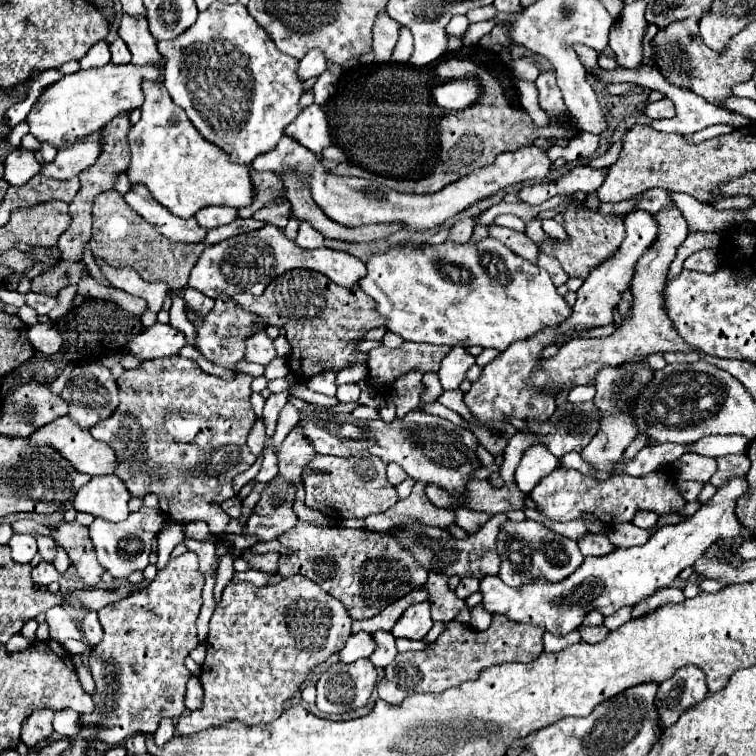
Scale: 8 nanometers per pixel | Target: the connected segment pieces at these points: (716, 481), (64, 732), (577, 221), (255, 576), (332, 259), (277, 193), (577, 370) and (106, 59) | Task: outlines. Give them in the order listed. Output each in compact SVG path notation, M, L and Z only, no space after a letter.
M724 455L718 457L716 461L718 461L718 471L710 479L714 487L726 485L732 477L746 477L750 471L750 459L746 455Z
M54 713L54 731L62 737L84 737L92 739L96 733L92 729L78 729L78 713Z
M572 201L568 209L562 213L562 217L564 217L564 229L568 233L568 239L566 241L560 241L560 239L544 241L540 245L540 251L554 255L560 261L562 269L568 273L568 277L586 279L590 269L600 265L624 241L624 235L626 235L624 215L604 215L600 213L600 209L590 209L582 201Z
M244 571L244 573L236 573L234 575L234 581L240 581L240 579L244 579L244 581L250 581L250 583L254 583L254 585L268 585L268 581L274 577L274 573L262 573L262 571Z
M274 225L260 227L250 233L236 235L234 239L226 239L220 245L208 245L204 253L200 255L198 263L190 271L188 287L204 293L206 297L216 299L220 293L236 295L236 293L254 293L262 295L264 289L282 273L290 269L312 269L326 275L330 281L352 287L358 283L358 277L366 273L366 265L362 259L346 253L346 251L334 251L328 247L320 249L302 249L294 241L290 241L282 229Z
M252 171L252 183L256 187L256 197L252 205L237 209L237 215L240 218L252 217L258 209L272 204L278 197L285 195L282 179L274 173L254 173Z
M668 209L668 211L656 213L654 217L660 223L658 241L654 243L654 249L650 249L650 253L644 253L642 261L638 261L638 265L636 265L636 273L632 279L634 303L632 303L630 317L626 317L626 321L620 325L620 329L614 331L610 337L604 337L598 341L570 339L568 343L564 343L562 349L558 351L558 355L542 361L542 369L538 373L534 373L534 377L530 379L530 385L534 385L536 389L562 391L568 383L586 385L590 379L596 377L596 373L602 365L620 365L624 361L630 361L630 359L640 357L640 355L650 355L650 353L692 351L686 345L686 341L682 341L682 337L678 337L678 331L674 329L670 317L660 307L662 305L660 291L664 289L668 267L676 257L678 245L686 239L686 235L690 231L688 221L680 213L680 209Z
M98 41L94 47L90 47L90 51L80 59L80 67L82 69L92 69L92 67L104 67L106 63L110 63L110 49L106 41Z

